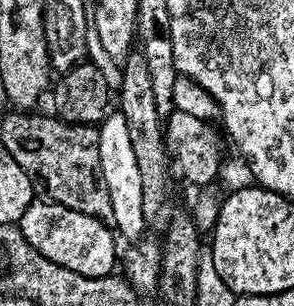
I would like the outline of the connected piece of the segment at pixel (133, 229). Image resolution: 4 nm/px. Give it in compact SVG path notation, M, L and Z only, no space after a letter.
M117 111L107 112L106 118L97 126L97 131L100 171L112 199L112 225L121 240L123 237L126 243L133 243L143 236L147 224L142 210L144 191L140 191L140 171L136 168L136 155L132 152L132 143L128 139L124 115Z

